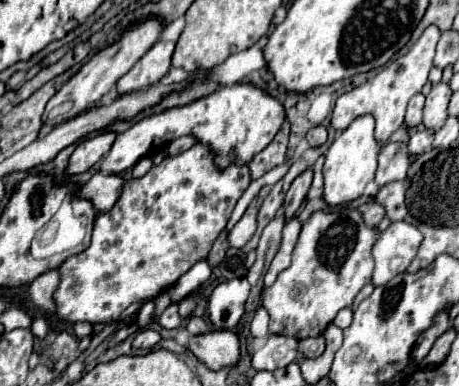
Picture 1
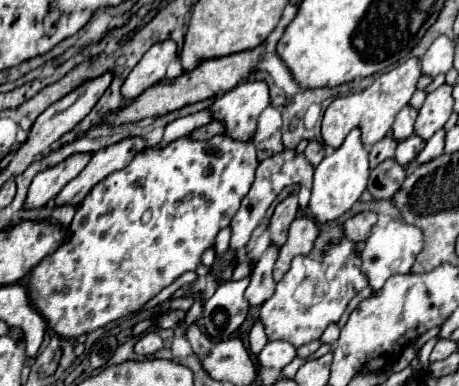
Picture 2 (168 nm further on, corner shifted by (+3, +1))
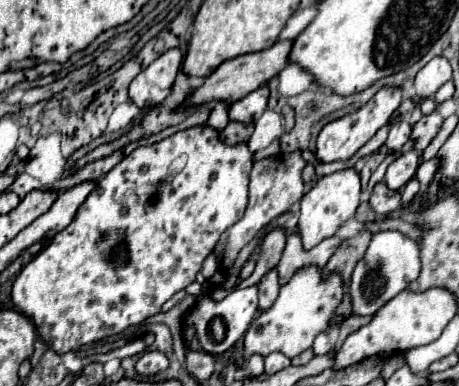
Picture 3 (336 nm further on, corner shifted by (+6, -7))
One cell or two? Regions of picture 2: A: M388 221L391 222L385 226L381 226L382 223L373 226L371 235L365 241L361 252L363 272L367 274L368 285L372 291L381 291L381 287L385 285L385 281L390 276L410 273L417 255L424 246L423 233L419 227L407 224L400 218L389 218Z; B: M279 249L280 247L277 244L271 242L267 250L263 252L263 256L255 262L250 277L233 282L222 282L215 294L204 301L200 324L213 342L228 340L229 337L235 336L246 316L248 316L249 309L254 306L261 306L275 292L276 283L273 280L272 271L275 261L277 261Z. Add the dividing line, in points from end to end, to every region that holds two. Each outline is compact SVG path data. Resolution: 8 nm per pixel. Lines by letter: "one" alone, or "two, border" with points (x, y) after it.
A: one
B: two, border (250, 277), (243, 294), (250, 307)

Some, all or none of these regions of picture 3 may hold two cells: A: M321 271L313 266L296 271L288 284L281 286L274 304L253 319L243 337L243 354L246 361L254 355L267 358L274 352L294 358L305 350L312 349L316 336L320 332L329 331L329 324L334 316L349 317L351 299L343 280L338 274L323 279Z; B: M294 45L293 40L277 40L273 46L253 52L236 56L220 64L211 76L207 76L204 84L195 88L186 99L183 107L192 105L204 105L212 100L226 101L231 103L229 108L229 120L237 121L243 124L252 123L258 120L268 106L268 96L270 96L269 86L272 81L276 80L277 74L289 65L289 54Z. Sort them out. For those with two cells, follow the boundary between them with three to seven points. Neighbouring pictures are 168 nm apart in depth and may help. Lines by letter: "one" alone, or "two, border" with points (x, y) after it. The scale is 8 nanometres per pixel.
A: one
B: two, border (269, 85), (260, 85), (231, 103)

